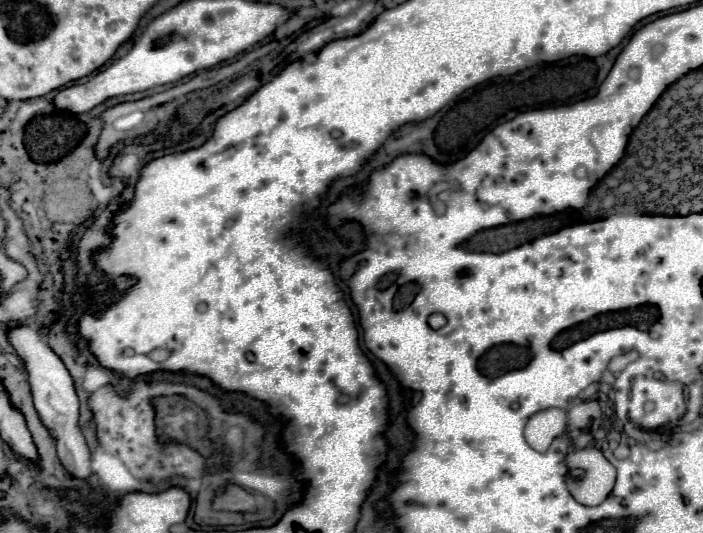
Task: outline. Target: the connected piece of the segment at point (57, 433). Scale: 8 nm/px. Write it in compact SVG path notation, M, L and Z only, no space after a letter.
M20 326L10 332L10 342L20 354L20 358L26 362L30 386L32 386L32 396L34 396L34 406L36 412L42 420L42 424L48 428L52 438L56 440L56 450L62 466L76 478L88 480L92 476L92 460L90 460L90 448L84 440L84 434L78 426L78 396L74 390L74 380L62 360L54 354L54 350L38 336L36 330L28 326Z

